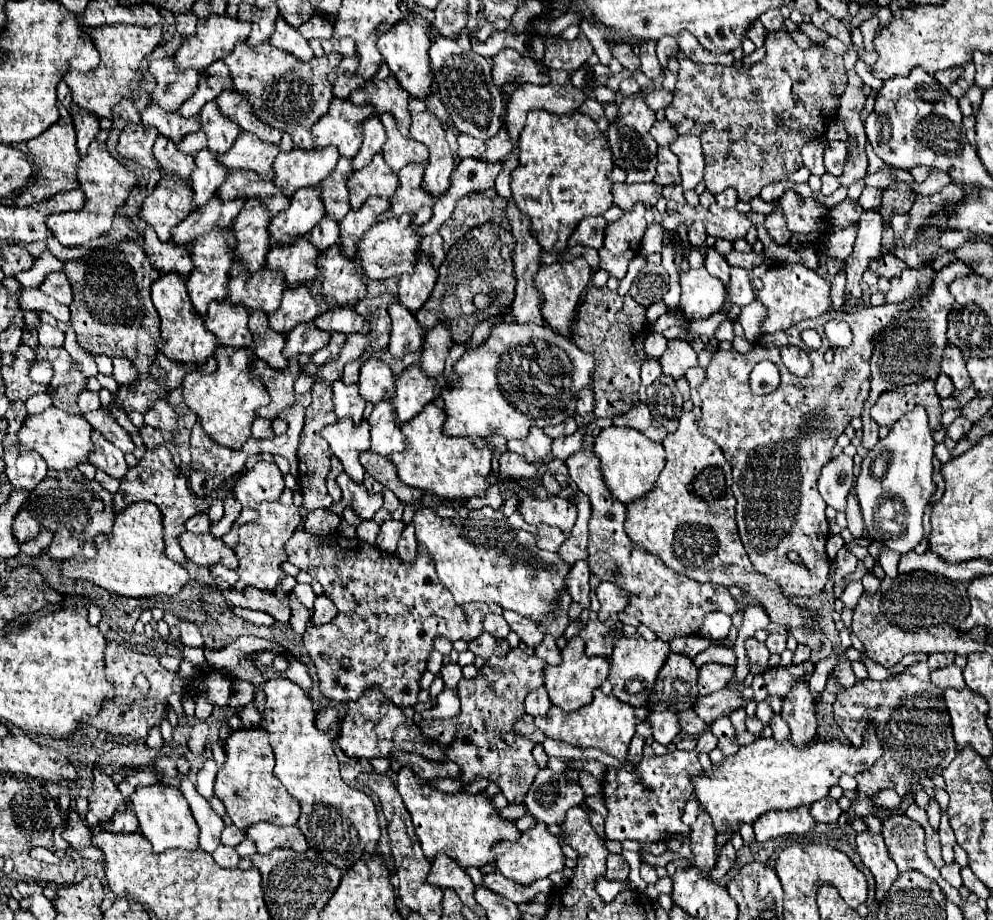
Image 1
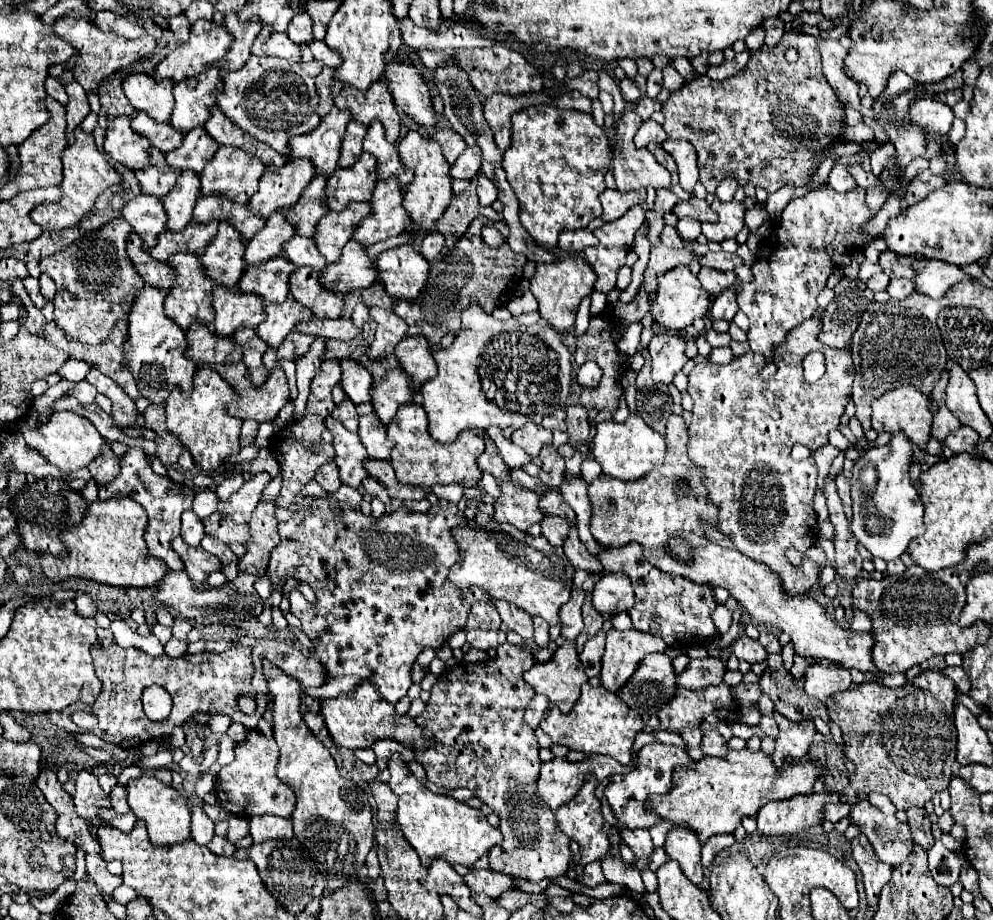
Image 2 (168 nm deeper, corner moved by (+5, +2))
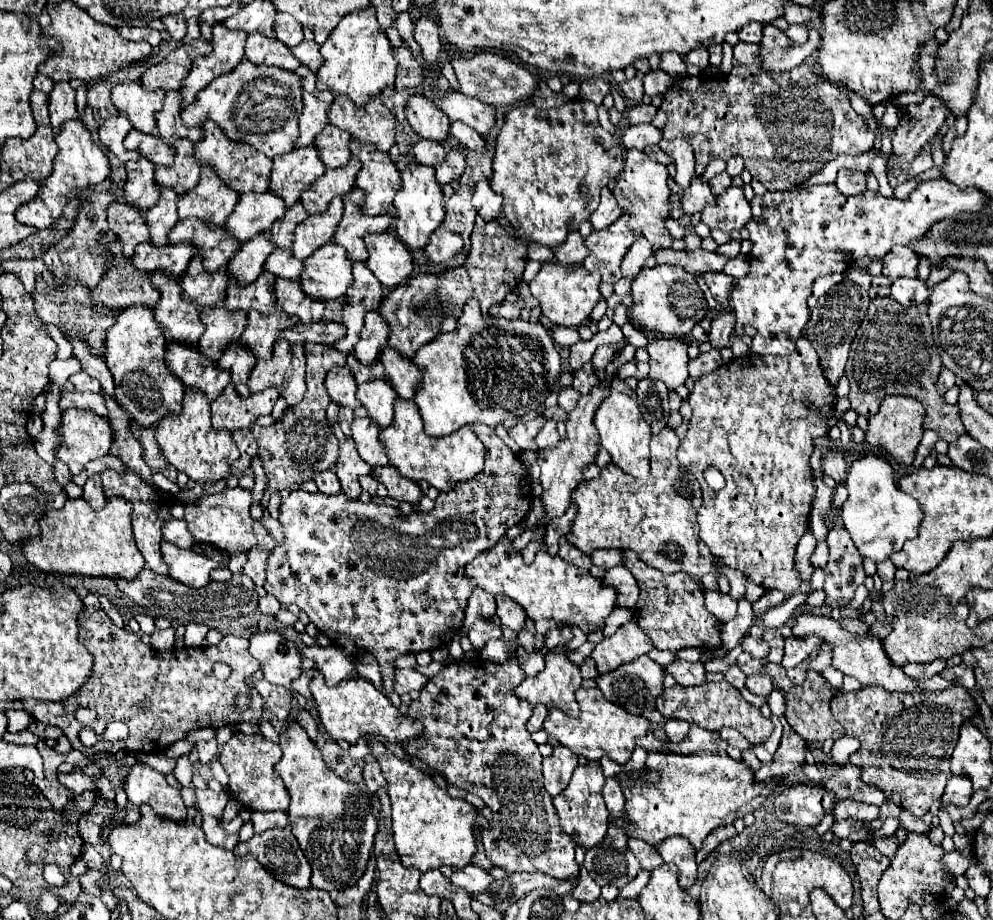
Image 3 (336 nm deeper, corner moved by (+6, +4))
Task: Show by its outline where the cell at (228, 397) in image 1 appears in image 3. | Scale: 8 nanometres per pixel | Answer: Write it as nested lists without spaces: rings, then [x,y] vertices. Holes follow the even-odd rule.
[[[184,389],[182,411],[180,415],[164,417],[154,429],[154,439],[160,447],[162,457],[176,469],[188,475],[194,483],[216,483],[226,479],[230,473],[230,465],[238,459],[240,451],[232,441],[232,433],[216,431],[210,425],[210,405],[200,397],[200,393],[192,393],[192,389]]]

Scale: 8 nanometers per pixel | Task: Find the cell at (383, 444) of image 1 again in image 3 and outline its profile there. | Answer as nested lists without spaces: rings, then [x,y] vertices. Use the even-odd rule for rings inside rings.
[[[370,417],[354,419],[352,423],[352,439],[356,441],[360,457],[368,461],[368,465],[372,467],[386,467],[388,457],[386,457],[386,449],[378,441],[378,433],[380,427]]]

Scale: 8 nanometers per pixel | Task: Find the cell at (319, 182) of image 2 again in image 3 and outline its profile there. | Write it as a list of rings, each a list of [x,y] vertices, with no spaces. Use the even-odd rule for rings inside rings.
[[[300,201],[288,209],[288,213],[276,221],[276,225],[270,229],[270,241],[274,243],[274,247],[278,249],[290,249],[292,245],[292,233],[296,229],[296,225],[300,225],[300,221],[304,221],[304,217],[308,217],[308,213],[304,213],[304,207],[300,205]]]

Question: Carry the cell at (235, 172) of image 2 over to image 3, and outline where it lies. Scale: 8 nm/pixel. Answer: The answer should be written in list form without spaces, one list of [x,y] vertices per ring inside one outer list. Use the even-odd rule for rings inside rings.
[[[202,169],[198,185],[192,191],[184,193],[184,197],[180,197],[176,203],[178,219],[182,221],[196,217],[220,227],[224,223],[224,217],[232,213],[232,205],[236,205],[238,197],[240,195],[232,193],[232,189],[228,189],[224,181],[220,181],[220,177],[212,173],[212,169]]]

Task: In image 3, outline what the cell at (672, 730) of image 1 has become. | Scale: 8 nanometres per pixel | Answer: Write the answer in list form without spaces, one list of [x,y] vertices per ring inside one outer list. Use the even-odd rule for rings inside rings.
[[[720,681],[720,683],[704,683],[698,687],[682,687],[674,685],[670,689],[664,689],[664,693],[656,699],[656,709],[666,717],[666,719],[684,719],[688,723],[696,723],[708,731],[720,731],[722,727],[732,727],[738,729],[752,745],[762,745],[774,725],[770,719],[762,717],[762,713],[750,705],[738,689],[734,689],[730,683]]]

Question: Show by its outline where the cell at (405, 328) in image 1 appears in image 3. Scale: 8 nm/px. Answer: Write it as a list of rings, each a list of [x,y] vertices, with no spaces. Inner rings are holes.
[[[368,311],[364,317],[364,327],[360,331],[360,341],[354,345],[352,355],[362,365],[372,365],[380,357],[380,349],[388,345],[388,325],[378,311]]]

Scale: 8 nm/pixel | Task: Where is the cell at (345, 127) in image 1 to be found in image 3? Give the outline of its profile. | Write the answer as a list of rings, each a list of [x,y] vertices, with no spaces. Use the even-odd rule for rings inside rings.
[[[314,145],[296,149],[274,159],[268,191],[278,195],[286,209],[290,209],[300,199],[300,193],[308,189],[308,185],[312,185],[312,181],[316,181],[316,177],[320,177],[324,171],[326,169],[320,165]]]

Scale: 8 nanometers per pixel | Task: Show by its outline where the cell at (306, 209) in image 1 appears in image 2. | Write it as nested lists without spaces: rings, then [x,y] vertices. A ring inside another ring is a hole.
[[[287,209],[275,211],[269,215],[267,225],[257,231],[257,235],[247,243],[245,261],[247,265],[263,263],[281,253],[283,243],[287,243],[295,235],[295,227],[287,221]]]

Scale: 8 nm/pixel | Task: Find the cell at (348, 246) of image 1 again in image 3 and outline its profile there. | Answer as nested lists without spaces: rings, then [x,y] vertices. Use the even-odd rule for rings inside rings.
[[[334,197],[324,213],[310,215],[306,221],[302,221],[294,233],[292,255],[304,261],[304,257],[312,253],[312,249],[318,249],[320,245],[330,243],[332,233],[336,231],[336,221],[340,221],[342,211],[344,211],[342,197]]]

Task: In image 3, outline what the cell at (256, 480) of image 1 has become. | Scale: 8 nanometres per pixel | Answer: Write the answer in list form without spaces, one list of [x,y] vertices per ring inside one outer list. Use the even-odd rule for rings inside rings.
[[[234,487],[234,489],[224,489],[222,493],[214,495],[204,495],[194,503],[184,501],[184,521],[188,525],[190,535],[204,545],[214,545],[226,553],[236,553],[244,551],[248,553],[256,545],[256,537],[252,531],[252,519],[250,519],[250,505],[252,505],[252,493]]]

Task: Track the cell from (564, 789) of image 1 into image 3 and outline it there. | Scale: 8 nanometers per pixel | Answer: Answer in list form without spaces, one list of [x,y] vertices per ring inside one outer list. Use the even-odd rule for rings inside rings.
[[[564,745],[554,747],[552,755],[544,759],[544,787],[546,787],[546,791],[552,797],[562,793],[576,767],[578,767],[578,755],[576,753],[572,753]]]

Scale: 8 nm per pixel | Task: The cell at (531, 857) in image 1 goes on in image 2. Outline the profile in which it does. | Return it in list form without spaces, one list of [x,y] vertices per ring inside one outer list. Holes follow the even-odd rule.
[[[505,643],[497,647],[497,655],[483,663],[459,663],[439,675],[439,681],[431,689],[431,697],[421,715],[415,717],[419,727],[425,727],[433,733],[435,747],[425,751],[415,751],[417,761],[427,771],[427,779],[439,787],[457,789],[467,787],[475,791],[475,795],[487,803],[501,819],[503,843],[489,851],[489,865],[493,871],[509,873],[515,879],[527,879],[531,883],[539,883],[543,879],[553,879],[557,875],[567,873],[567,865],[571,863],[569,837],[559,831],[553,811],[549,811],[541,799],[537,799],[537,775],[539,775],[539,743],[533,735],[533,729],[523,721],[525,703],[535,695],[533,687],[523,681],[523,671],[533,667],[533,653]]]

